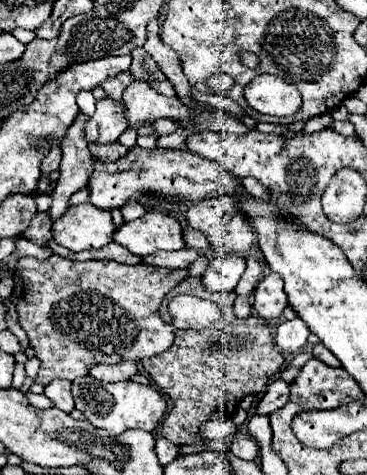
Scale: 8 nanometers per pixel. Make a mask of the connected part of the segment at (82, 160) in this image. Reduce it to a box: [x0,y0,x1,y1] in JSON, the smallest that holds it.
[49,113,89,219]

